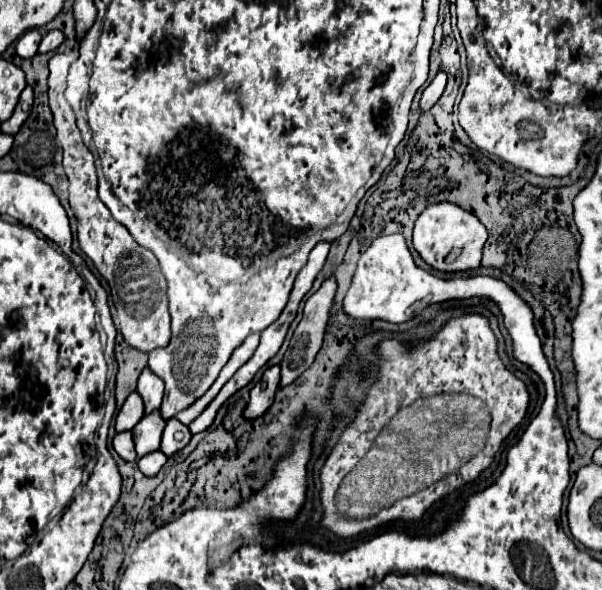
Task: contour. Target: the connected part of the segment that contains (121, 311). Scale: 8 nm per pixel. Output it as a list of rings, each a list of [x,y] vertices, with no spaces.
[[[79,50],[57,52],[49,60],[49,108],[53,114],[53,126],[57,130],[57,144],[63,148],[63,170],[69,178],[69,206],[77,218],[79,248],[91,258],[99,274],[111,288],[111,300],[117,310],[117,330],[123,342],[139,352],[149,354],[155,348],[165,348],[171,340],[169,310],[167,310],[167,280],[159,268],[157,258],[139,246],[129,230],[115,222],[109,208],[99,200],[97,174],[91,152],[85,148],[81,134],[75,126],[75,114],[67,104],[63,92],[67,86],[69,66],[79,58]]]

